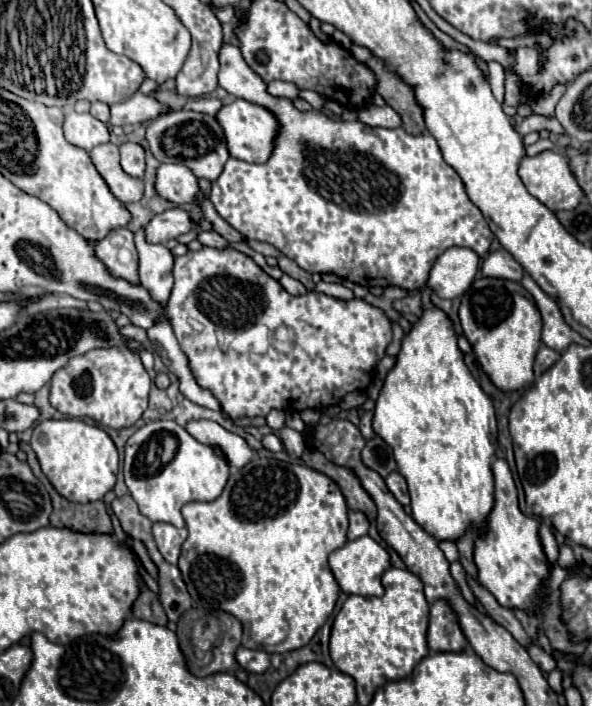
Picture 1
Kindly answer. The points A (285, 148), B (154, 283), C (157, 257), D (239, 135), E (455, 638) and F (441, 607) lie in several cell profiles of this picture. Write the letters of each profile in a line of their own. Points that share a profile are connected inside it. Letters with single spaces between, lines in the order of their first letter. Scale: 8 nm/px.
A
B C
D
E F

